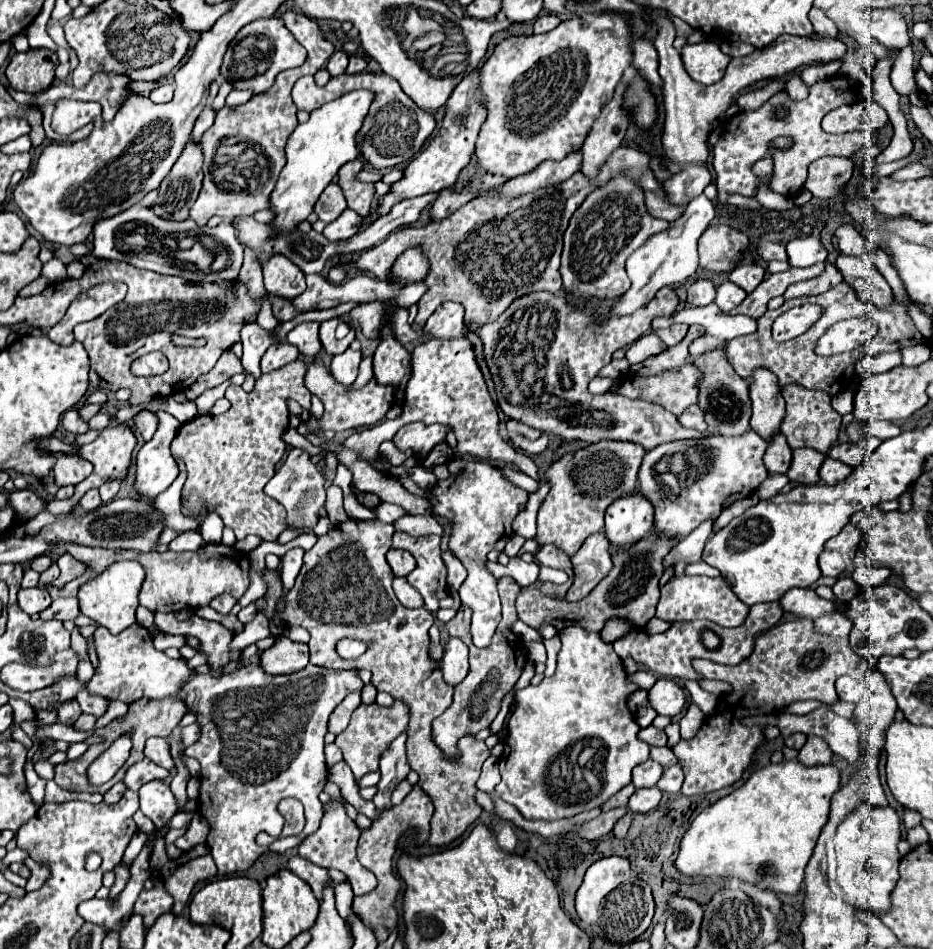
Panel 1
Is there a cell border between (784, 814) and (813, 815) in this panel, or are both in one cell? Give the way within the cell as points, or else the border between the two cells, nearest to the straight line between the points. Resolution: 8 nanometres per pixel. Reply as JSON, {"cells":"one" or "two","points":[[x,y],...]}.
{"cells":"one","points":[[798,812]]}

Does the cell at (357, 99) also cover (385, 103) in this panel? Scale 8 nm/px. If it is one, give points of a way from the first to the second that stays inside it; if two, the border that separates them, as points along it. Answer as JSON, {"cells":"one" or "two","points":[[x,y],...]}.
{"cells":"two","points":[[338,99],[340,96],[352,92],[352,90],[368,89],[374,91],[377,97],[374,98],[373,105],[371,105],[368,117],[365,120]]}

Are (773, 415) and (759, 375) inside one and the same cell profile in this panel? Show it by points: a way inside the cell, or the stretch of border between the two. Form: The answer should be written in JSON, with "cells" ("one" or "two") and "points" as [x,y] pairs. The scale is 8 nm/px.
{"cells":"one","points":[[766,395]]}

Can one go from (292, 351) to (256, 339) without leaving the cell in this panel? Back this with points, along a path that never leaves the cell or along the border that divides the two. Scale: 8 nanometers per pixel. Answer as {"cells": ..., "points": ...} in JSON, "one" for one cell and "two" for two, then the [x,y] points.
{"cells":"two","points":[[263,373],[261,371],[262,356],[264,356],[266,350],[268,350],[268,348],[272,344],[278,342]]}

